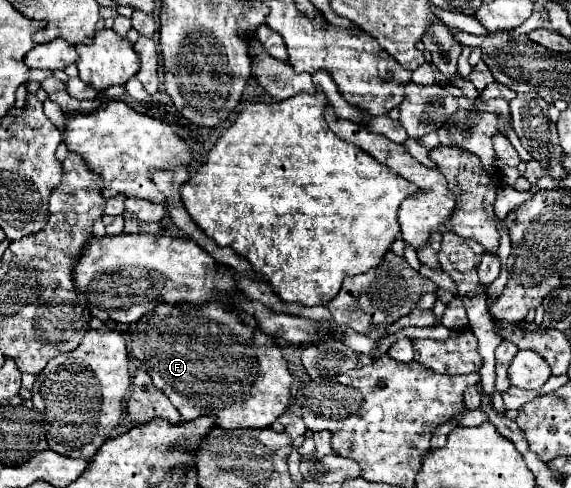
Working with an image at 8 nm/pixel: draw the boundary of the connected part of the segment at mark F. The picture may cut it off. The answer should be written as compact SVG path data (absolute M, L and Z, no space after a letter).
M157 305L153 313L141 317L135 325L121 325L119 329L129 345L129 351L141 361L141 367L147 371L169 401L177 407L183 421L197 419L201 415L213 415L215 423L223 429L251 427L265 429L271 427L287 409L291 401L291 371L287 361L281 355L281 349L275 345L273 337L251 331L247 325L239 323L239 317L225 309L225 305Z

